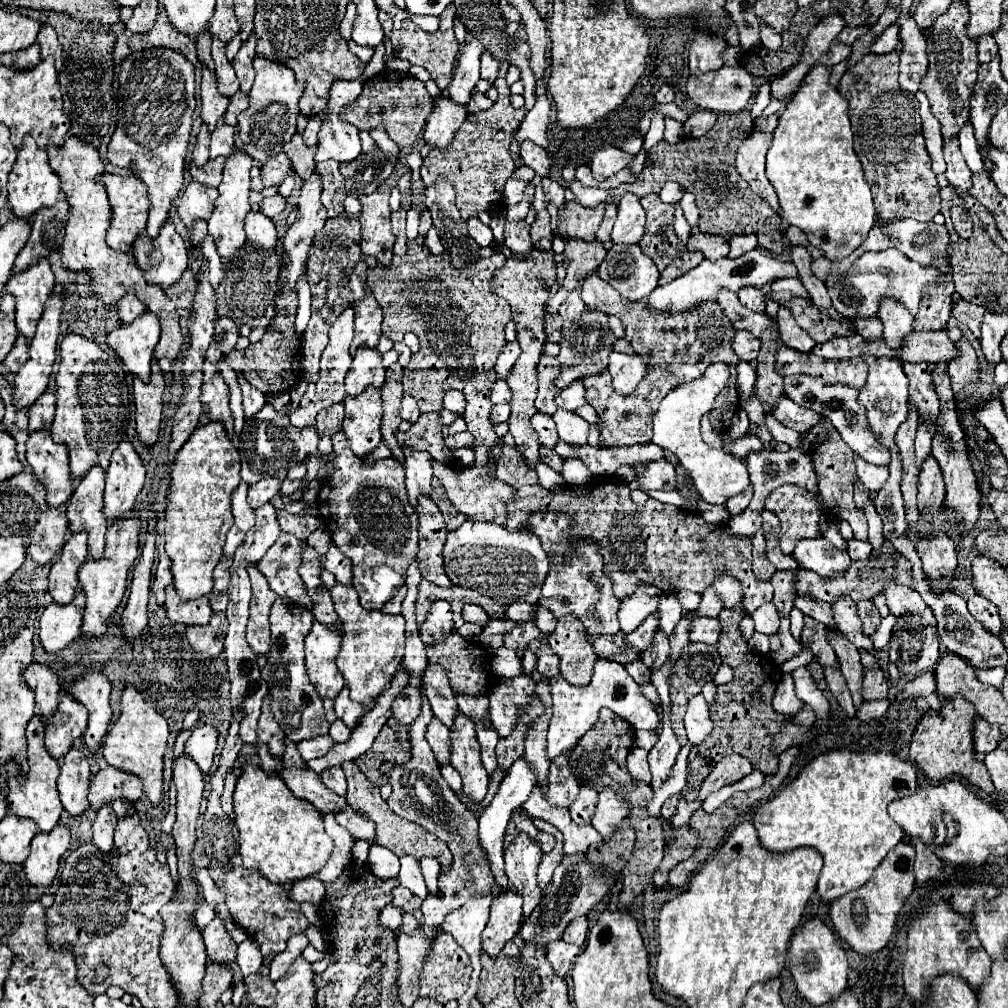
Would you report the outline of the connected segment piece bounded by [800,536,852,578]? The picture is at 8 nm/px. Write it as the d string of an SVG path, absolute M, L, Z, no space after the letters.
M822 536L800 542L808 542L808 558L812 558L812 570L822 578L830 578L832 574L842 574L852 564L848 552L834 548Z

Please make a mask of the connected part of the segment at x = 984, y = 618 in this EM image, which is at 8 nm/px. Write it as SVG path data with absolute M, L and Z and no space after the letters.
M972 594L972 596L968 598L968 610L970 610L970 614L972 614L978 622L984 624L984 628L986 628L990 634L994 634L994 636L1000 634L1002 622L1000 622L998 610L996 610L996 606L994 606L992 602L988 602L984 596Z

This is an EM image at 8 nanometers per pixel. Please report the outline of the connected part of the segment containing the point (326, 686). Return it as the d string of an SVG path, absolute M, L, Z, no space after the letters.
M314 620L314 626L306 636L306 670L320 698L336 700L338 692L344 688L344 678L336 668L340 644L342 636L334 628Z

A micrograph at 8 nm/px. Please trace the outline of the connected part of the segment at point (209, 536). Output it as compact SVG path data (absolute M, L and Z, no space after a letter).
M222 422L198 426L172 462L164 540L166 554L172 560L174 588L180 598L200 598L212 592L212 570L220 562L226 532L234 522L230 494L240 484L238 472L240 454L232 446Z

